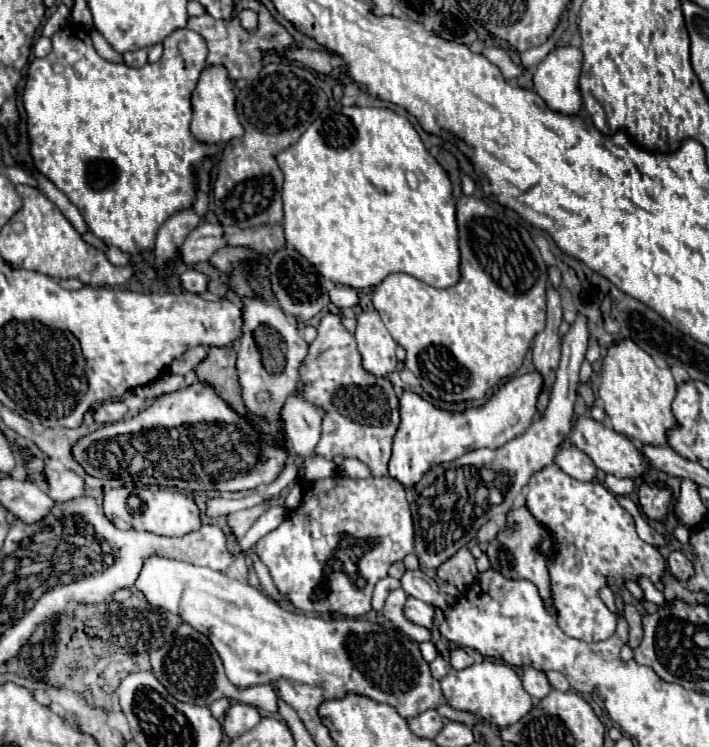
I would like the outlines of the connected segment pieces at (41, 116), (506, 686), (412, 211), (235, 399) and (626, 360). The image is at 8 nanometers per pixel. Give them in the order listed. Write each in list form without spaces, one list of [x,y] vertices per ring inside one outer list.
[[[65,25],[61,27],[53,37],[53,49],[47,57],[43,59],[35,59],[29,65],[27,71],[27,83],[23,87],[23,107],[27,113],[27,135],[29,135],[29,151],[33,157],[33,165],[45,175],[49,177],[57,189],[61,189],[69,201],[79,209],[79,213],[83,215],[89,231],[99,237],[105,245],[113,245],[119,247],[123,253],[129,255],[139,255],[143,251],[151,251],[155,247],[155,235],[159,225],[171,217],[175,211],[179,211],[181,207],[191,207],[195,201],[195,169],[199,167],[199,161],[205,155],[213,155],[219,151],[217,145],[205,145],[195,141],[195,137],[189,131],[189,123],[191,123],[191,93],[199,81],[199,73],[205,69],[205,59],[207,59],[207,45],[203,41],[201,35],[197,35],[191,29],[177,29],[175,33],[171,33],[165,39],[165,51],[161,61],[157,63],[147,63],[143,67],[127,67],[125,63],[111,63],[105,61],[91,43],[89,33],[83,27],[75,27],[75,25]]]
[[[489,659],[475,663],[463,671],[451,671],[441,679],[441,689],[445,701],[451,707],[475,713],[497,727],[513,725],[533,709],[533,699],[523,689],[521,677],[507,663],[497,663]]]
[[[343,105],[329,107],[321,117],[317,117],[309,125],[309,129],[301,135],[301,139],[295,145],[277,153],[277,163],[285,175],[285,183],[283,183],[285,241],[287,241],[287,245],[291,245],[299,253],[303,253],[303,257],[307,257],[307,261],[311,261],[325,279],[339,283],[339,285],[353,287],[353,289],[375,287],[387,275],[397,273],[397,271],[409,273],[409,275],[417,277],[419,281],[423,281],[431,287],[439,287],[439,289],[451,287],[459,281],[459,239],[457,239],[457,223],[455,223],[455,205],[451,203],[451,183],[449,183],[449,177],[443,171],[443,167],[429,155],[429,151],[425,149],[417,131],[405,117],[397,115],[391,109],[377,109],[377,107],[343,107]]]
[[[211,347],[209,355],[203,363],[197,365],[195,373],[199,381],[207,381],[235,413],[245,413],[243,401],[241,401],[241,389],[237,383],[237,371],[235,371],[235,351],[233,349],[219,349]]]
[[[629,337],[615,341],[605,349],[599,397],[603,399],[603,409],[611,421],[611,427],[619,435],[627,435],[637,443],[667,445],[665,431],[675,427],[675,417],[671,413],[671,401],[675,399],[677,383],[671,371],[659,369],[651,355],[647,355]]]

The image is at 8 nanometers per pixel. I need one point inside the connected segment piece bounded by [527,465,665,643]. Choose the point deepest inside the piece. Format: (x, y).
(595, 539)

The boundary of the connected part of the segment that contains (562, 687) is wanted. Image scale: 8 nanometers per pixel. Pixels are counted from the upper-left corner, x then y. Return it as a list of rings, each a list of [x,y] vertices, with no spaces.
[[[547,671],[547,677],[549,677],[549,683],[551,683],[555,689],[559,689],[559,691],[569,691],[569,689],[571,689],[571,685],[569,685],[569,681],[565,679],[563,673],[559,673],[559,671]]]

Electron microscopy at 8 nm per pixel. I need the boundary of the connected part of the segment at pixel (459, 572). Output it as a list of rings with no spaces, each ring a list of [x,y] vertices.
[[[467,547],[459,549],[451,559],[447,559],[439,569],[437,575],[441,581],[447,581],[451,585],[455,585],[459,589],[459,593],[467,591],[469,585],[473,583],[477,573],[475,567],[475,557],[471,555],[471,551]]]

